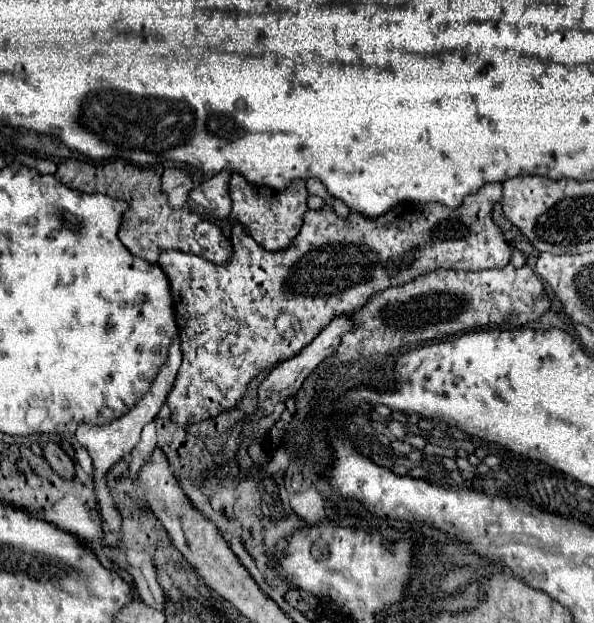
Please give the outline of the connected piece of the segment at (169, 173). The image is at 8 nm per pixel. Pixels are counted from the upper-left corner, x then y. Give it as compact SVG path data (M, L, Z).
M165 169L161 177L161 189L169 199L169 205L173 209L181 209L187 201L189 191L193 189L193 181L187 175L187 171L181 169Z

